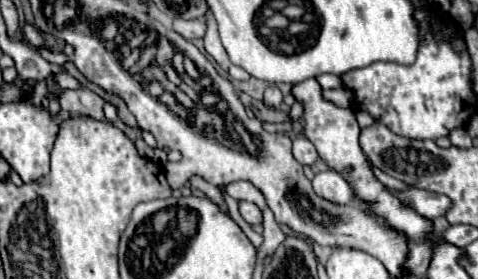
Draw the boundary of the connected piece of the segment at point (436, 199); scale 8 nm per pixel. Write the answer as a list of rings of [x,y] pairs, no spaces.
[[[409,188],[405,192],[393,192],[393,194],[399,196],[403,202],[407,202],[409,206],[413,206],[425,218],[443,216],[451,208],[451,198],[445,194],[437,194],[437,192]]]

